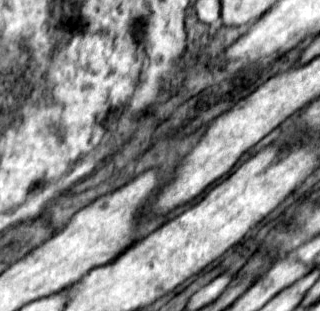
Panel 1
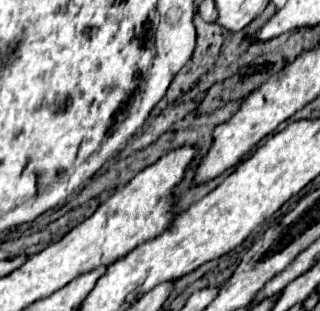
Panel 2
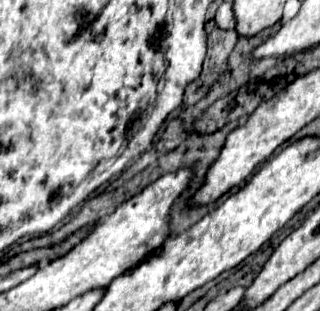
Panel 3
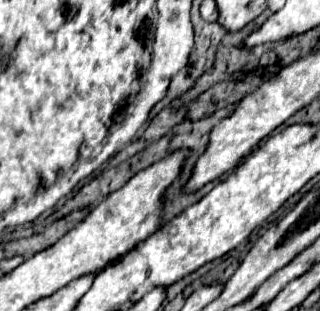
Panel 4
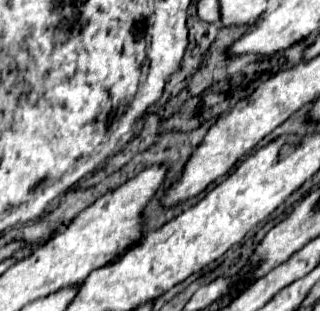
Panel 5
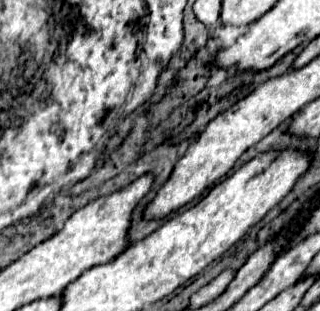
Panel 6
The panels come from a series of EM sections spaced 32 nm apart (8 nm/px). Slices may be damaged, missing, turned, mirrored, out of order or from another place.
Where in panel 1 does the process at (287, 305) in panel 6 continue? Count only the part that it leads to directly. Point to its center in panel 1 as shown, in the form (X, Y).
(283, 304)

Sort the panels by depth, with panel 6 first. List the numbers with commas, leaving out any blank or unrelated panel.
6, 1, 5, 3, 4, 2

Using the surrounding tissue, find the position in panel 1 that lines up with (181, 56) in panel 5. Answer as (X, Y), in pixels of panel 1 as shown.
(181, 56)

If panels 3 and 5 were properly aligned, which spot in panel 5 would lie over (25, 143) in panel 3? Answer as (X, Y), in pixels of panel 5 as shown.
(8, 134)

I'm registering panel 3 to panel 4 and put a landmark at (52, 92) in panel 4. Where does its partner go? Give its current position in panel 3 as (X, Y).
(68, 101)

